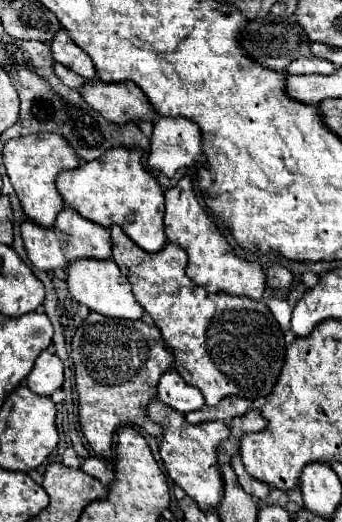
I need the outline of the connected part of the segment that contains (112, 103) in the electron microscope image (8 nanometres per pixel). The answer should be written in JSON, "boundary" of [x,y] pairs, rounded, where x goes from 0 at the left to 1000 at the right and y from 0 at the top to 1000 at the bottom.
{"boundary":[[[254,155],[231,178],[313,232],[459,232],[459,213],[395,159]]]}

